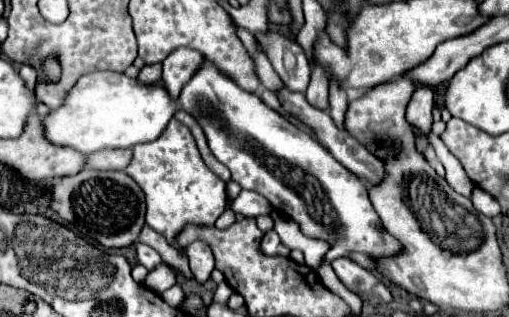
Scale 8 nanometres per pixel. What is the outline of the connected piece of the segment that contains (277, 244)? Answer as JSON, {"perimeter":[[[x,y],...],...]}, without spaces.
{"perimeter":[[[267,231],[263,241],[261,241],[261,251],[265,255],[283,255],[283,257],[289,257],[289,247],[285,247],[279,239],[279,235],[275,231]]]}

